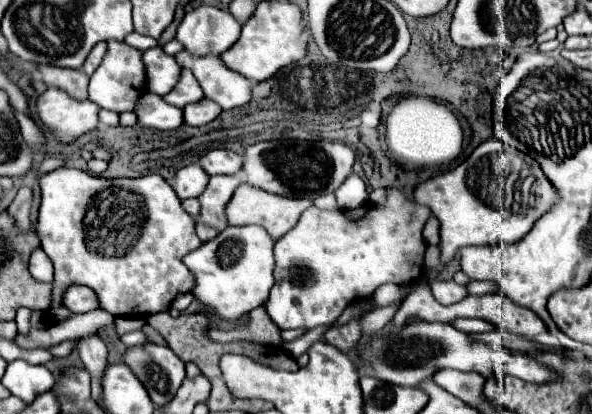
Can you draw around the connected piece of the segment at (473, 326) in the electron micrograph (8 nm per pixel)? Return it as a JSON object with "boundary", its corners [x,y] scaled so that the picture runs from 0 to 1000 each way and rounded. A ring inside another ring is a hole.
{"boundary":[[[769,768],[762,773],[762,783],[782,802],[792,802],[792,807],[802,807],[802,802],[829,802],[836,797],[836,787],[823,773],[806,773],[806,768]]]}

